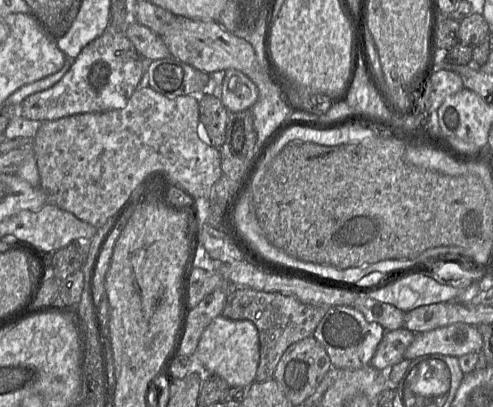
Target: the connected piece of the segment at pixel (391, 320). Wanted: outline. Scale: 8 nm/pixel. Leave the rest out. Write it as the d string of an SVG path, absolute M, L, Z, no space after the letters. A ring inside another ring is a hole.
M359 294L352 307L360 311L369 323L378 323L386 331L404 327L405 312L393 305L372 299L369 295Z

